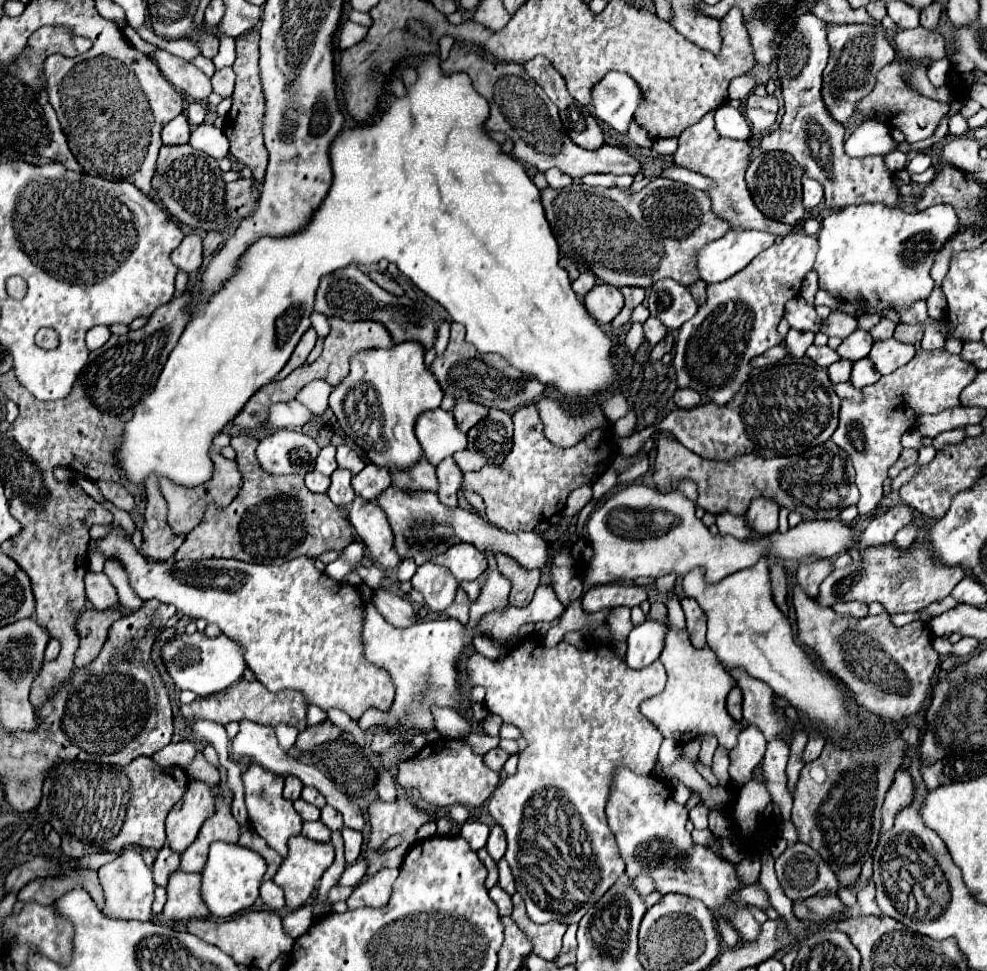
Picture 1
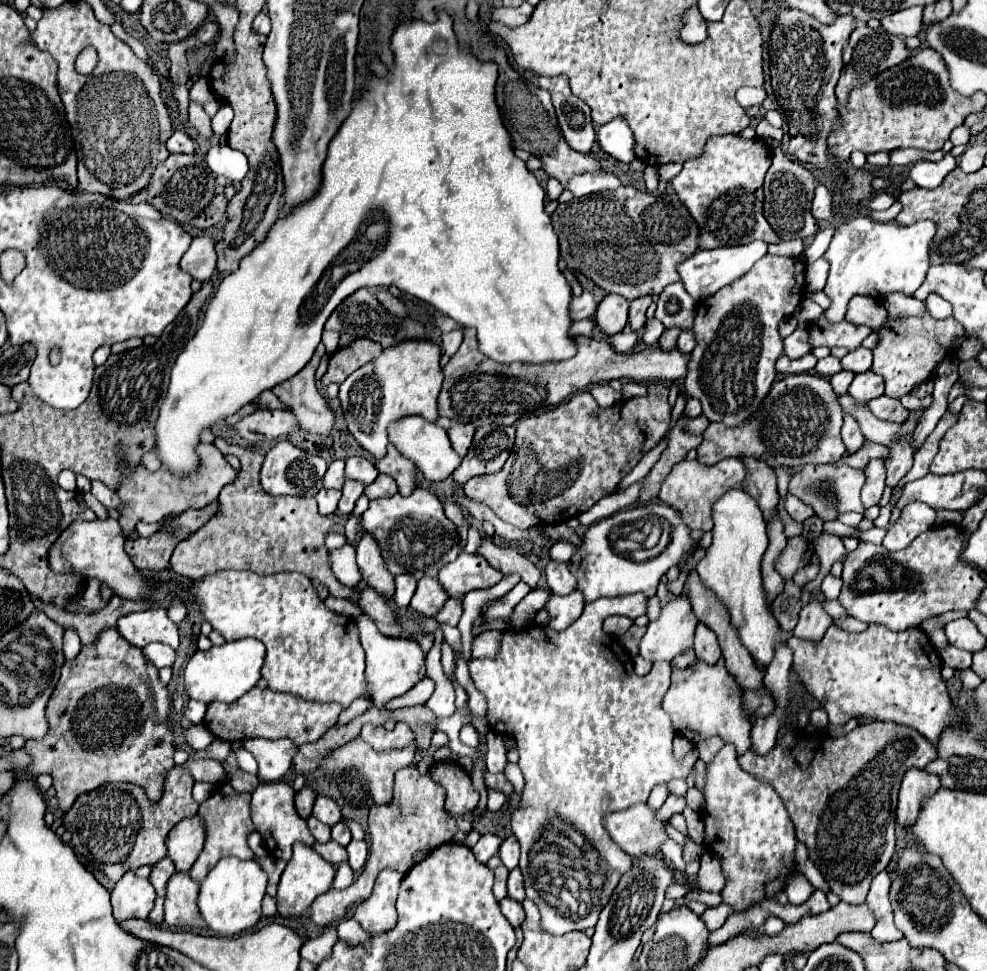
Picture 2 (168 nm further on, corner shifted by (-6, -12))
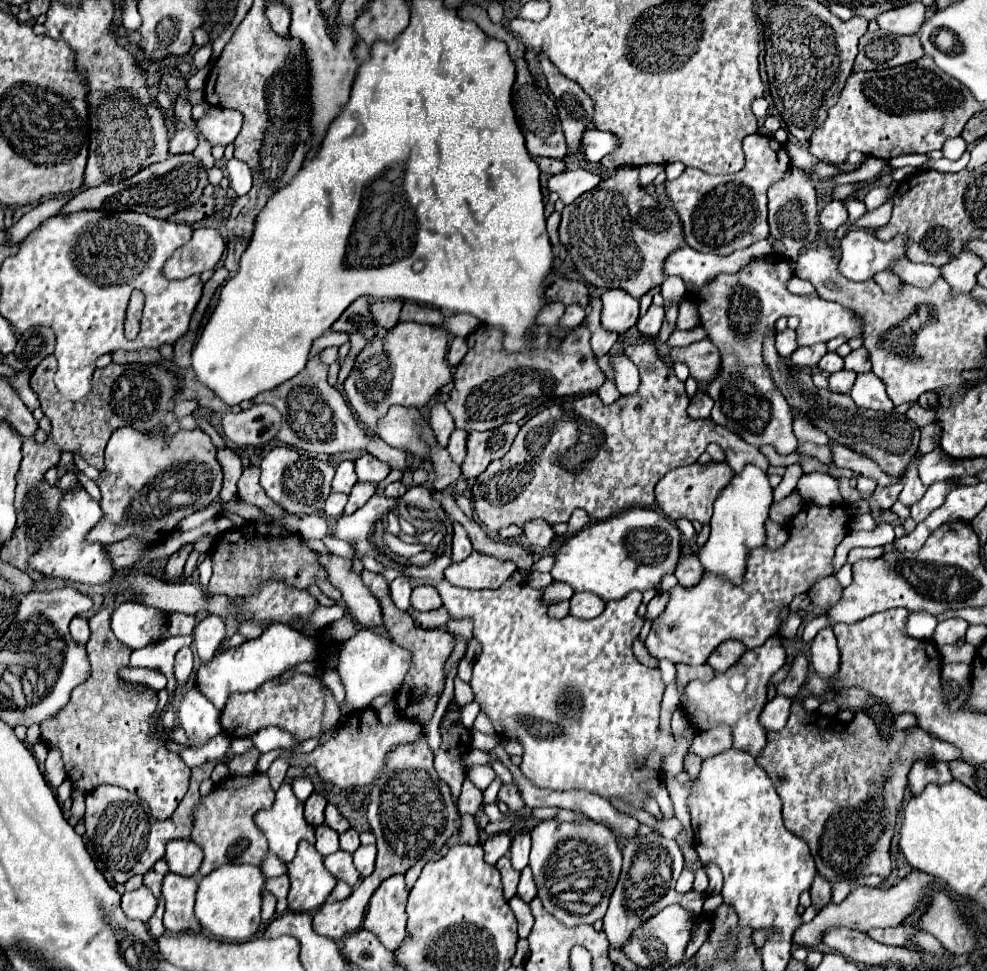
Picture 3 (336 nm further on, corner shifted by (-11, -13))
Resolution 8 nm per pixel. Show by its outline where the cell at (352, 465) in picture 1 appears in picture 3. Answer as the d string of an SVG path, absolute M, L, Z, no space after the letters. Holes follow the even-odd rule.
M362 454L356 460L356 474L358 474L360 482L374 482L374 484L378 484L390 474L390 466L380 462L378 458L374 458L370 454Z

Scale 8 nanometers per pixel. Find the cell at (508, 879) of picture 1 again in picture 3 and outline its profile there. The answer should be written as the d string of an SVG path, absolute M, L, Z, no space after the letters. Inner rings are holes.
M526 866L526 868L522 870L520 884L518 884L518 896L520 896L524 902L530 902L530 900L536 896L536 884L534 884L530 866Z

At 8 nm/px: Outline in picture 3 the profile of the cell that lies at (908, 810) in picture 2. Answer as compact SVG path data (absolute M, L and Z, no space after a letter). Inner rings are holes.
M918 760L912 764L908 774L908 786L912 794L920 794L928 784L948 784L954 778L950 776L950 768L946 762L924 762Z

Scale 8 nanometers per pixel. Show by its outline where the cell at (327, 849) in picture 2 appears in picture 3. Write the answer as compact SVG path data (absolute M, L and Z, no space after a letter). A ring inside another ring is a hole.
M338 850L330 856L324 858L324 866L328 868L328 872L336 878L336 880L344 880L348 886L356 886L356 882L360 880L358 870L352 864L352 854Z

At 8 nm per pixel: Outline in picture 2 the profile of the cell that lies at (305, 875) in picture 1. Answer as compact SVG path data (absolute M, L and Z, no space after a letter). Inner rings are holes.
M295 843L293 845L293 857L287 863L281 881L279 881L279 889L277 889L277 907L279 913L283 917L301 917L315 901L317 895L325 893L331 889L333 877L335 877L335 867L331 863L325 863L325 859L321 859L313 847L307 847L303 843Z

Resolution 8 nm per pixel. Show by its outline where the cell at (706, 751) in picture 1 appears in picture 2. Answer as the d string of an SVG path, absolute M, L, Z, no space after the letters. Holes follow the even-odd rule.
M711 737L711 739L705 739L703 743L699 743L699 745L695 747L695 751L697 751L697 755L699 755L701 761L711 763L713 757L721 751L723 745L725 745L725 743L723 743L719 737Z

